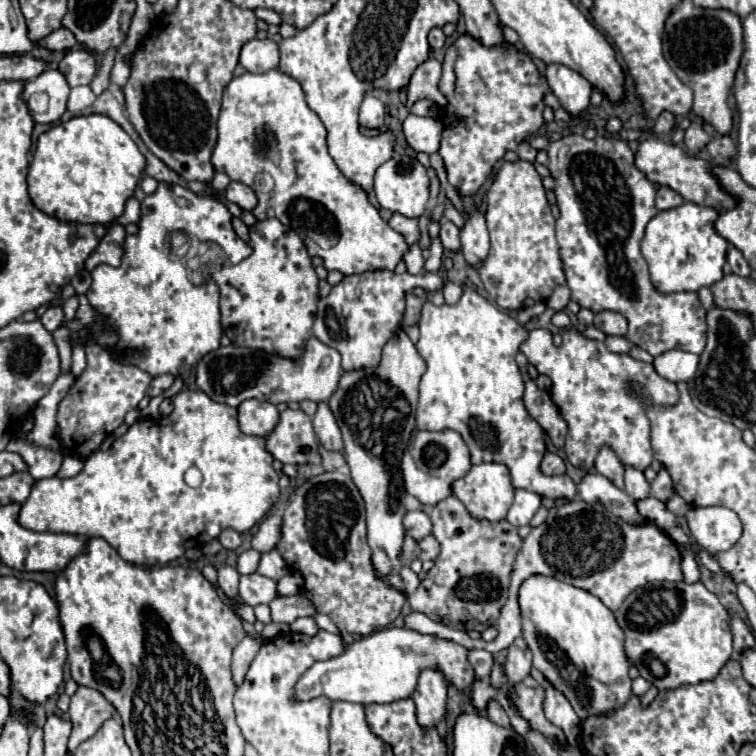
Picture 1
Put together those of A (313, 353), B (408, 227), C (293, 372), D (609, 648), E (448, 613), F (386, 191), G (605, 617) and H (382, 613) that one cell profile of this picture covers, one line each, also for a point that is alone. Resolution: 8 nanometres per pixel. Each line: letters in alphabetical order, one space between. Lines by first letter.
A C
B
D G
E
F
H

